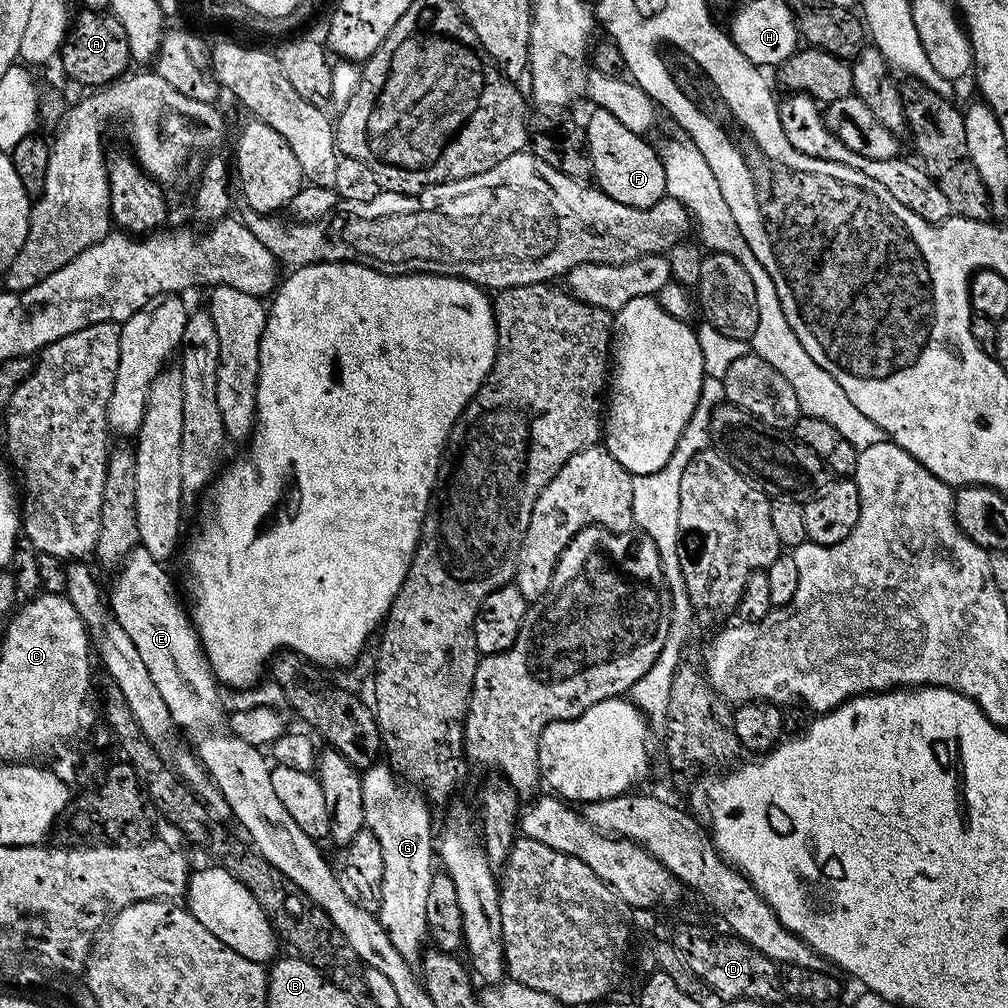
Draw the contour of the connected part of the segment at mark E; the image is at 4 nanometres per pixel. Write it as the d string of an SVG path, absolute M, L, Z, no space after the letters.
M135 547L120 564L117 576L112 580L112 593L107 593L106 600L122 630L130 634L130 642L134 642L142 662L146 662L146 670L150 670L150 678L154 678L154 686L158 686L158 694L162 694L162 702L166 702L170 710L173 725L179 729L185 728L192 736L200 736L207 728L225 723L226 709L220 701L222 688L204 656L204 649L200 647L200 637L192 627L189 613L180 609L180 604L172 593L172 580L164 567L161 561L152 557L150 550Z

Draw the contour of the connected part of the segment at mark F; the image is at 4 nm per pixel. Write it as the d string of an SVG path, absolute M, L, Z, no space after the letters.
M596 108L586 119L586 154L592 159L595 187L622 202L622 206L649 208L666 195L666 170L662 170L660 156L643 135L622 126L622 122L605 109Z

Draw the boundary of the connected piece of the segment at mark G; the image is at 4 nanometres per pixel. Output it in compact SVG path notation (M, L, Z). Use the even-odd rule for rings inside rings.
M377 762L365 769L360 780L364 824L378 838L382 849L382 890L376 917L398 954L414 968L421 963L426 944L426 901L434 871L432 862L434 864L436 860L431 807L429 801L417 789L404 790L383 762Z

